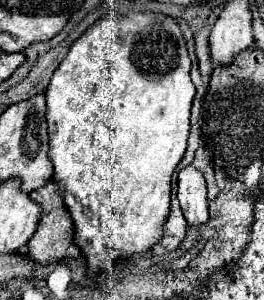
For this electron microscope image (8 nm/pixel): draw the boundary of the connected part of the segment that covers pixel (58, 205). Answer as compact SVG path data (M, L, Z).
M49 180L43 188L31 192L31 200L41 206L41 220L33 238L27 242L27 258L35 266L47 266L53 262L61 262L63 258L79 258L81 250L73 244L73 222L61 200L61 192L55 188L55 182Z

